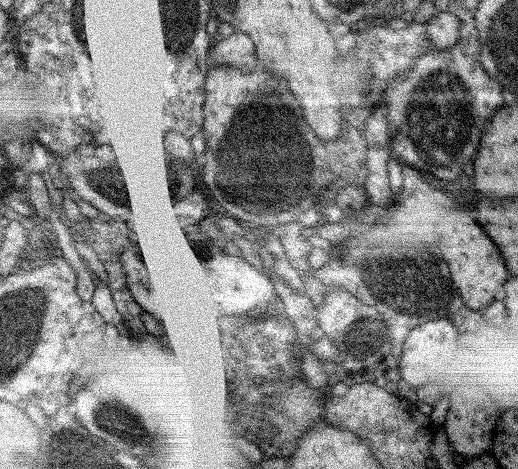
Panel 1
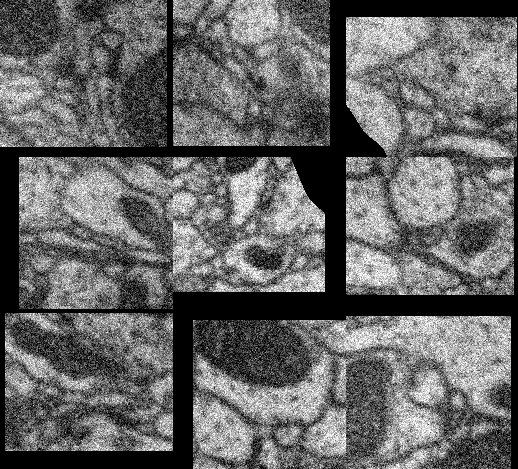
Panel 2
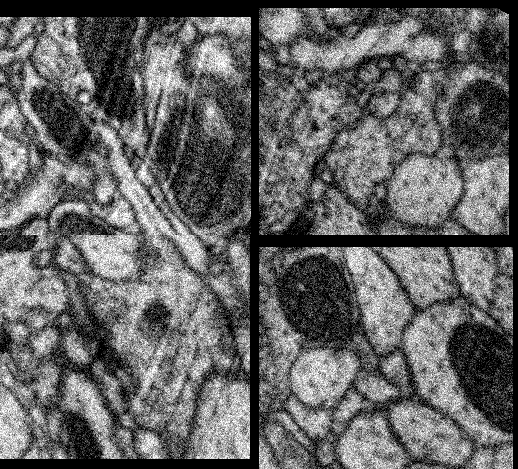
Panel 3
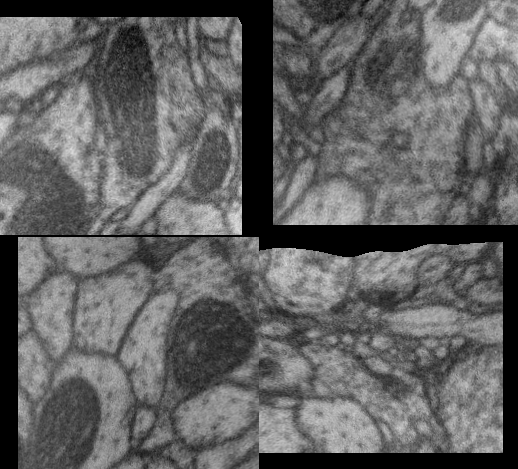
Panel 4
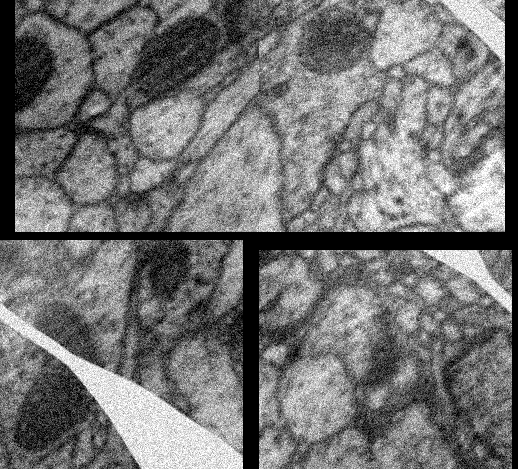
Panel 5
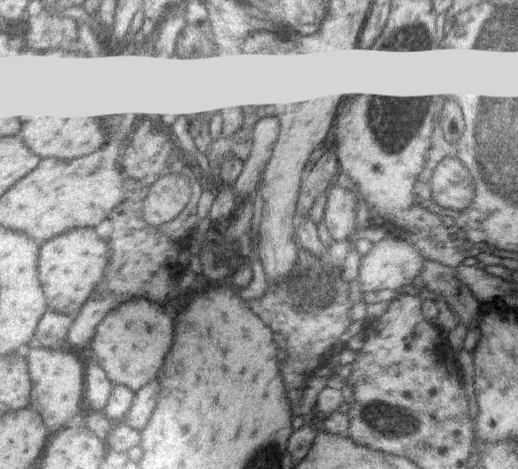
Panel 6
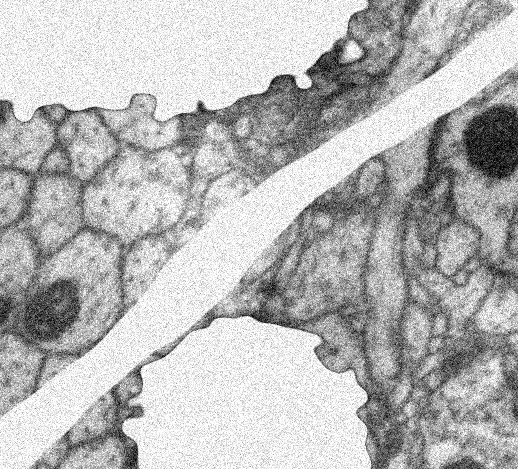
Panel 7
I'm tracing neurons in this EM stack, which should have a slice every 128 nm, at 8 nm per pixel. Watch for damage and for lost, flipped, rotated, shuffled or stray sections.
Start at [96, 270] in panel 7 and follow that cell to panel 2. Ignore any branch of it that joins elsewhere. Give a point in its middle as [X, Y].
[273, 372]

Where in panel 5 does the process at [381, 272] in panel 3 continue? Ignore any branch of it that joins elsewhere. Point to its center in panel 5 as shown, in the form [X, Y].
[118, 47]

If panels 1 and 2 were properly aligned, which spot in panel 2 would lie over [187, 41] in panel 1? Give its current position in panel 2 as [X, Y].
[465, 458]

